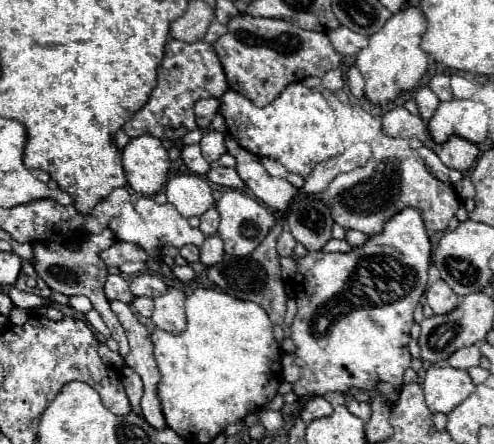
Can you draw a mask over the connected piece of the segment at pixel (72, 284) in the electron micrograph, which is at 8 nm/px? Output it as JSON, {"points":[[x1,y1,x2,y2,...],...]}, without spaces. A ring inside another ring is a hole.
{"points":[[104,229,102,233,98,235,90,235,84,243,82,243,82,249,80,251,66,251,66,247,54,243,54,241,44,241,44,243,34,243,32,249,34,249,34,269,38,273,38,277,44,279,44,283,52,289,52,291,58,291,58,293,64,293,68,297,72,295,86,295,94,309,100,313,100,317,104,319,106,327,110,329,112,337,118,341,120,349,118,353,122,357,126,357,130,353,130,347,128,347,128,339,126,339,126,333,124,329,120,329,120,321,118,317,114,317,110,305,108,305,108,299,104,295,104,283,106,283,106,277,108,277,108,267,104,265,104,261,100,259,100,251,108,249,110,245,114,243,114,233,110,229]]}

